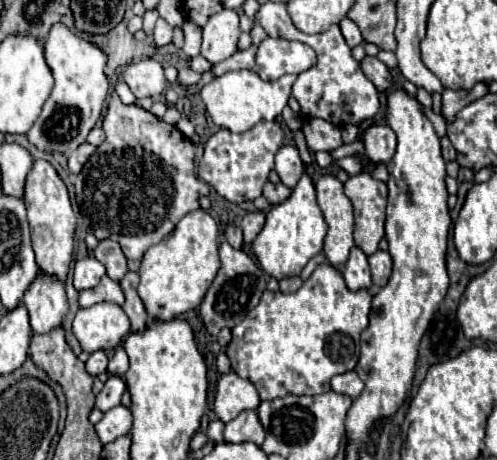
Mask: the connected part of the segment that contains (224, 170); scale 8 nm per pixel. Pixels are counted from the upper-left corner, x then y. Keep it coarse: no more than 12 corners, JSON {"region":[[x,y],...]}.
{"region":[[276,121],[220,129],[198,175],[232,203],[262,195],[284,143]]}

